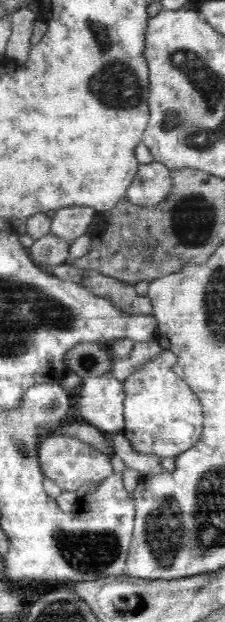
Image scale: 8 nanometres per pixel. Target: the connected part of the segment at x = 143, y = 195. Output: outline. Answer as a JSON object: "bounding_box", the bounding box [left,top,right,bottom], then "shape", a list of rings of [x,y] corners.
{"bounding_box":[126,162,174,206],"shape":[[[160,162],[139,164],[133,182],[126,190],[126,199],[134,205],[154,206],[161,203],[174,186],[171,170]]]}

